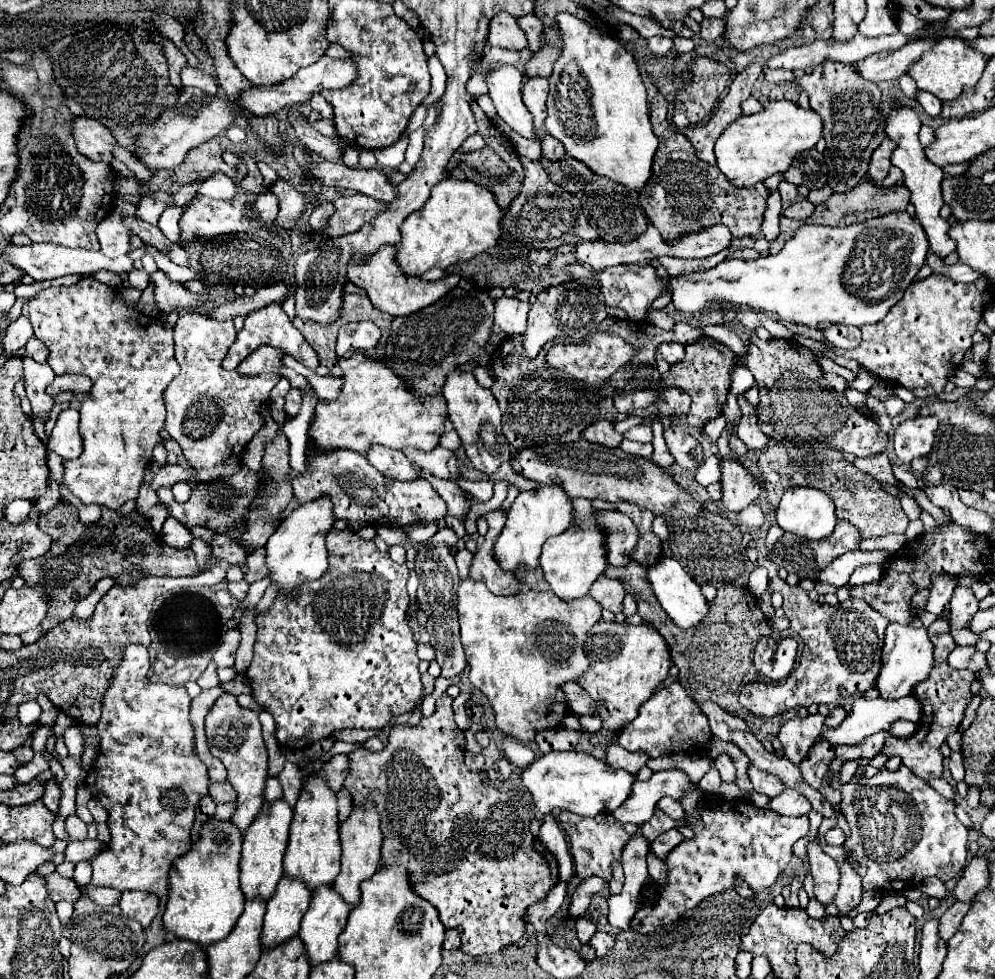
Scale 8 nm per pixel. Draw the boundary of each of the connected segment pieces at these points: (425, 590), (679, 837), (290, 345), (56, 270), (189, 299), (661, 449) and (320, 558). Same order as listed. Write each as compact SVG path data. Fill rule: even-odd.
M422 541L416 553L414 571L418 573L418 603L426 613L426 631L430 635L430 645L436 651L436 663L442 669L442 677L454 677L466 667L464 659L458 659L458 649L462 649L458 623L456 623L456 583L460 583L458 567L454 561L454 551L446 543Z
M672 829L672 831L666 831L664 835L660 835L660 837L652 843L652 851L654 851L660 859L666 859L666 855L668 855L678 843L682 843L682 841L684 841L684 835L682 835L680 831Z
M270 303L270 305L266 305L264 309L256 309L256 311L252 311L250 315L246 315L246 319L244 319L244 329L242 329L242 333L236 337L236 341L234 341L234 345L228 349L228 353L226 353L226 357L224 357L224 361L222 361L222 367L224 369L228 369L228 371L232 371L236 365L240 365L242 363L242 359L246 359L256 347L260 347L260 345L272 345L272 347L276 347L276 349L280 349L280 351L284 351L286 355L292 355L296 361L300 361L302 365L306 365L308 369L316 369L320 363L318 363L318 355L316 355L316 351L308 345L308 341L300 335L300 331L292 325L292 321L286 317L286 313L282 311L282 307L280 307L280 303Z
M32 243L26 247L16 247L16 245L8 245L4 251L4 257L14 263L16 267L24 269L30 277L34 277L36 281L42 279L56 279L68 273L84 273L84 275L94 275L98 271L110 271L116 275L128 275L134 269L134 263L128 255L118 257L118 259L108 259L102 255L102 251L90 251L90 249L68 249L68 247L60 247L54 243Z
M156 269L154 273L150 273L150 281L154 283L154 299L162 313L174 313L174 311L178 315L182 315L184 311L200 315L208 313L208 309L202 307L204 297L200 293L190 293L184 287L184 283L170 281L164 271Z
M655 421L652 424L653 431L653 453L651 455L652 461L660 465L661 467L669 467L674 463L674 459L671 456L665 439L663 437L663 425L661 421Z
M322 495L314 501L298 505L274 531L274 535L266 543L266 563L270 569L270 577L278 583L282 593L292 593L300 583L318 579L324 575L328 567L328 551L326 551L326 535L332 529L336 517L332 511L332 501L328 495Z

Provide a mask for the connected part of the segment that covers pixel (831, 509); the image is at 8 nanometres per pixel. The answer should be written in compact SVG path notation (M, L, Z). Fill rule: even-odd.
M790 487L776 511L778 525L806 539L826 539L836 527L836 505L818 489Z

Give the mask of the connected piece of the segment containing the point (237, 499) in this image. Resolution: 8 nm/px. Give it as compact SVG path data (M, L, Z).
M240 469L240 473L234 475L234 477L218 479L216 483L208 483L208 485L198 485L192 491L192 497L190 497L188 505L176 503L171 488L168 487L160 487L158 497L168 505L170 515L174 519L178 519L180 523L184 523L186 527L202 525L202 527L208 527L208 529L212 529L216 533L230 533L242 521L242 517L248 515L248 503L252 501L258 479L260 479L260 473L250 473L248 469Z

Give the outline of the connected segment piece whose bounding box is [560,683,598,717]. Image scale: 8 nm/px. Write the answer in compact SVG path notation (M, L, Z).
M564 683L562 693L566 697L566 701L570 703L568 707L576 713L576 715L594 715L598 711L598 705L592 705L592 701L588 699L588 695L584 695L584 691L580 691L580 685L576 683Z

